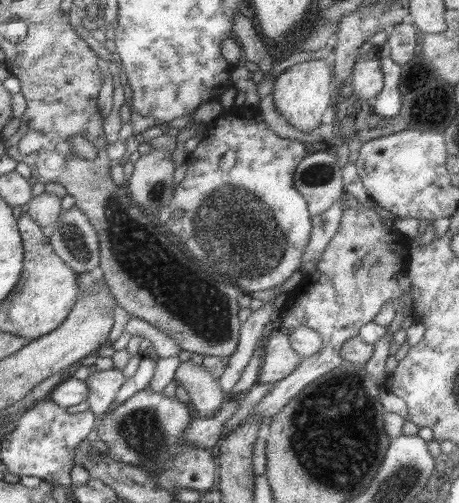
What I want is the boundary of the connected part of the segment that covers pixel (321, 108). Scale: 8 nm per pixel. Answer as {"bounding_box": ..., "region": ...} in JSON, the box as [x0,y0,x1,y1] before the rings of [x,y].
{"bounding_box":[273,58,332,133],"region":[[[331,58],[309,59],[303,63],[297,63],[288,67],[282,74],[276,77],[274,81],[273,101],[275,109],[291,123],[295,129],[303,133],[316,133],[323,113],[329,109],[332,103],[332,96],[329,93],[329,84],[331,84],[332,66]]]}

